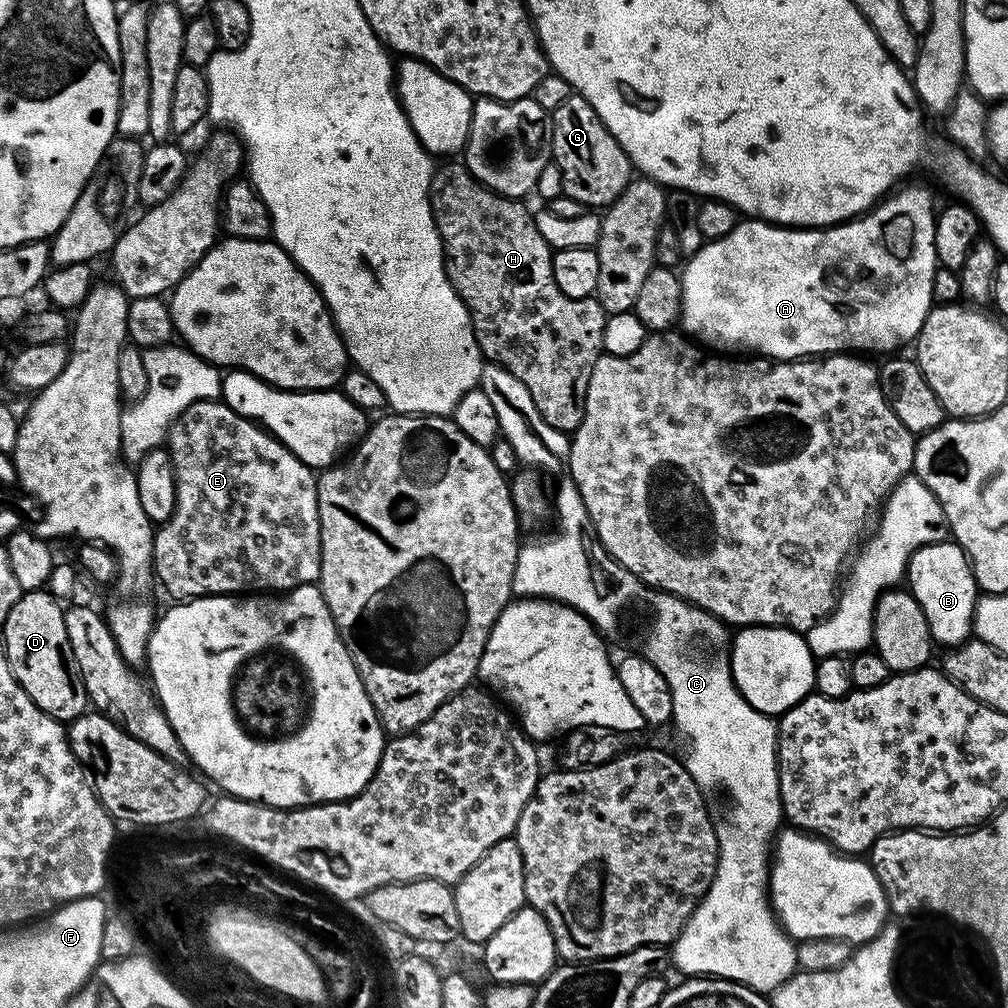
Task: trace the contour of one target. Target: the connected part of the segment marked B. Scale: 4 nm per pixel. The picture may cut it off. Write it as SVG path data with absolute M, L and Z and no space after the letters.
M949 538L914 550L908 563L906 584L912 597L922 606L930 634L937 645L963 644L973 635L978 589L972 573L972 561L955 540Z

